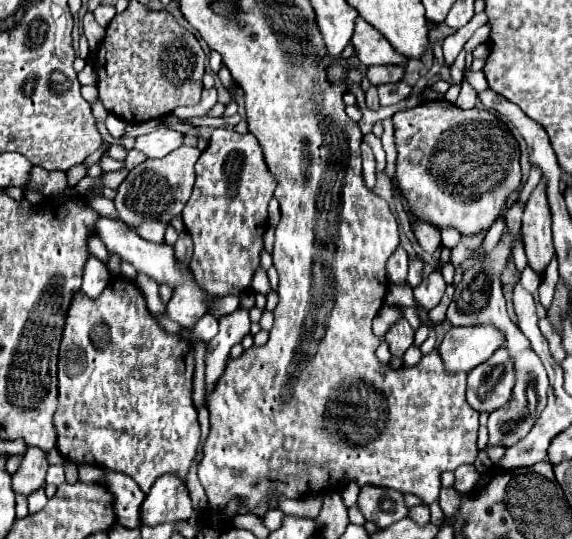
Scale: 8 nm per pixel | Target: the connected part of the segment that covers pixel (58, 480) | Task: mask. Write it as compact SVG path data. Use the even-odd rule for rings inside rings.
M51 465L49 471L47 471L47 483L51 485L61 485L65 481L65 475L63 475L63 465Z

